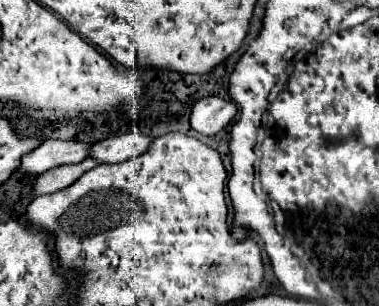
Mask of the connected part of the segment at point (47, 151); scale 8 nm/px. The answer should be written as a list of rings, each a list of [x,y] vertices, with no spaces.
[[[45,140],[21,158],[19,170],[23,174],[39,176],[51,168],[81,162],[85,160],[85,150],[89,150],[89,146],[91,144],[75,140]]]

